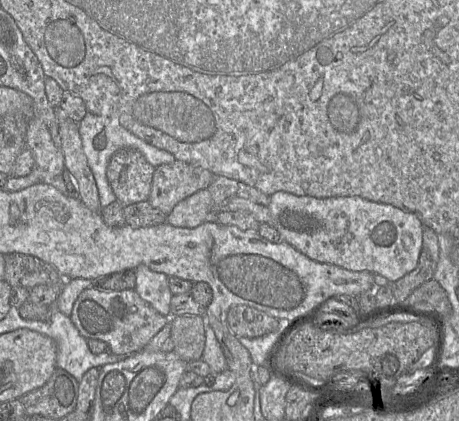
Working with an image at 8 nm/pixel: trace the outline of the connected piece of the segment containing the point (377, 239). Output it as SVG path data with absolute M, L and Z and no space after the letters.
M278 191L270 195L269 209L271 214L271 226L273 226L278 231L281 240L288 243L297 251L316 262L336 265L351 271L369 271L374 275L380 275L385 281L389 283L394 283L395 281L399 280L414 270L418 265L423 244L423 224L418 216L412 212L403 211L390 204L373 202L359 196L316 198L312 196L297 196L285 191Z

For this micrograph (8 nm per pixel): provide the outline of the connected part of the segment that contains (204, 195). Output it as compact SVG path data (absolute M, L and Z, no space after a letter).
M199 190L180 201L166 216L166 222L179 228L196 228L205 222L205 218L212 210L210 191Z

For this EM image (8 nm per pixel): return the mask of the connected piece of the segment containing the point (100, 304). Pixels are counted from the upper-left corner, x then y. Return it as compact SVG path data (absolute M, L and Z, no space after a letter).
M94 286L79 294L69 317L84 338L106 342L114 355L130 355L144 349L169 321L167 316L144 301L135 289L102 291Z

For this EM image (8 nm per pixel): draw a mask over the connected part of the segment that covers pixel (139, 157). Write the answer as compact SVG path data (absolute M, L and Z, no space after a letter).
M121 148L111 157L107 166L107 180L122 206L149 199L153 167L144 155L133 148Z

